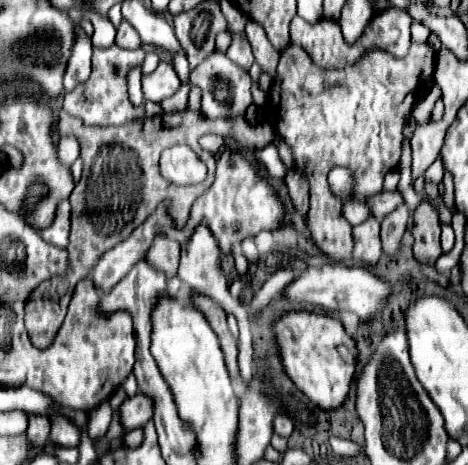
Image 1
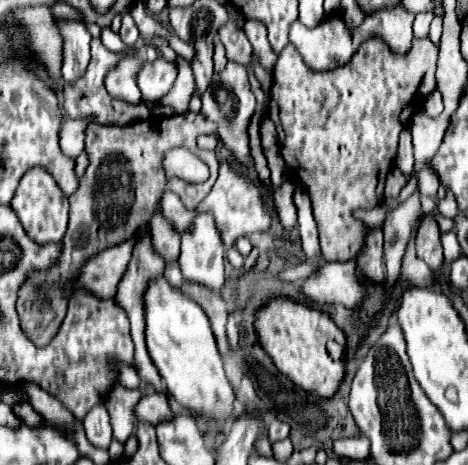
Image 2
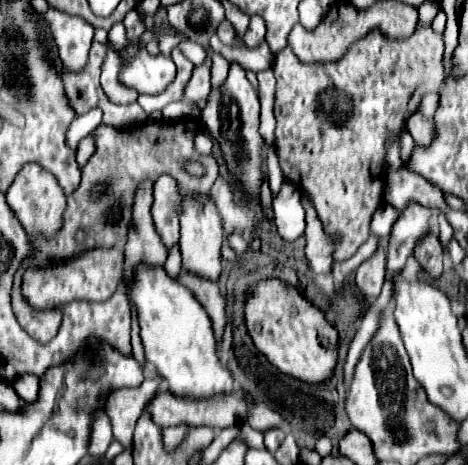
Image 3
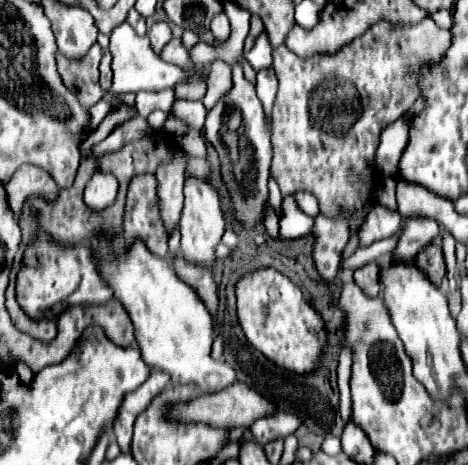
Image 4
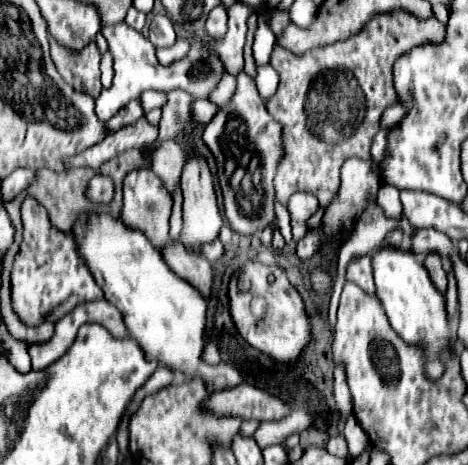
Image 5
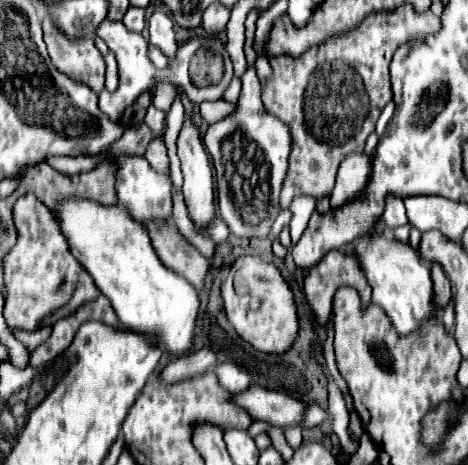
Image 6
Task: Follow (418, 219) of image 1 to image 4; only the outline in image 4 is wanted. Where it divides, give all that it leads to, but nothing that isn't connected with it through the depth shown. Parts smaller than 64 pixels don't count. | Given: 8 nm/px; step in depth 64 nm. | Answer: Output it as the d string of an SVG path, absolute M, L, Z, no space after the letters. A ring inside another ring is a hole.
M430 244L428 248L424 248L420 252L420 256L416 256L416 264L418 264L418 268L422 268L428 274L432 284L436 284L436 286L442 284L442 280L446 276L446 264L444 264L440 244Z

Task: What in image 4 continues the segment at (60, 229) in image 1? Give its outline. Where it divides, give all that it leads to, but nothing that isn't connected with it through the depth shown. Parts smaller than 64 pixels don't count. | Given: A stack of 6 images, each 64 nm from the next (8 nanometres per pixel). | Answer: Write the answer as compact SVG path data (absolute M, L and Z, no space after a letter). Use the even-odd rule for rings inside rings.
M24 164L8 180L9 183L14 183L14 192L9 191L9 185L6 190L6 184L4 189L8 194L8 204L10 208L18 214L20 208L22 208L22 202L34 194L40 194L44 198L54 198L56 192L58 192L58 186L56 182L52 180L52 176L48 172L44 172L42 168L36 168L36 166L30 166L30 164Z

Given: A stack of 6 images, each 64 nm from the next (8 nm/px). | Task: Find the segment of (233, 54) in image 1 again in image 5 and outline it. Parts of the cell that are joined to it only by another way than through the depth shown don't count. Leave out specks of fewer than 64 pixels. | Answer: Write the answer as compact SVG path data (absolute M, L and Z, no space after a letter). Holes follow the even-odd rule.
M216 6L216 8L208 14L206 32L210 34L210 38L214 38L214 40L224 38L224 34L226 34L226 20L228 20L228 14L226 14L226 8L224 8L224 6Z

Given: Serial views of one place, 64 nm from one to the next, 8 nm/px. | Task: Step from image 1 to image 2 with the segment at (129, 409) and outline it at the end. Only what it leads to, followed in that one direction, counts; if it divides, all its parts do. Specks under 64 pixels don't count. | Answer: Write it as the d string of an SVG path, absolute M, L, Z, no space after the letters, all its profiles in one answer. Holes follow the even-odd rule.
M146 390L142 400L136 406L136 420L144 420L150 424L160 424L160 420L170 420L172 418L172 408L168 404L168 396L164 392L156 390Z

